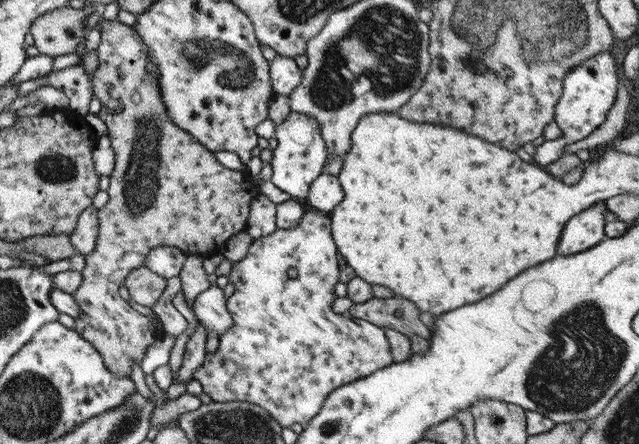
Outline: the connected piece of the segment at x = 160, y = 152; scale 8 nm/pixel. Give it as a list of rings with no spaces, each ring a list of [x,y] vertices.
[[[102,19],[98,28],[101,32],[101,43],[97,48],[100,64],[92,73],[93,96],[102,102],[97,115],[106,123],[106,135],[115,153],[115,167],[109,176],[108,203],[99,209],[99,231],[94,250],[85,256],[80,286],[71,295],[80,309],[75,318],[75,329],[100,352],[106,369],[112,375],[130,377],[132,365],[141,365],[146,349],[157,341],[160,334],[148,314],[122,299],[118,288],[125,284],[126,277],[133,270],[145,263],[147,254],[158,246],[179,248],[186,256],[222,250],[230,238],[246,230],[251,202],[259,191],[248,172],[222,166],[214,153],[169,119],[159,93],[155,66],[148,60],[146,43],[138,33],[118,19]]]

